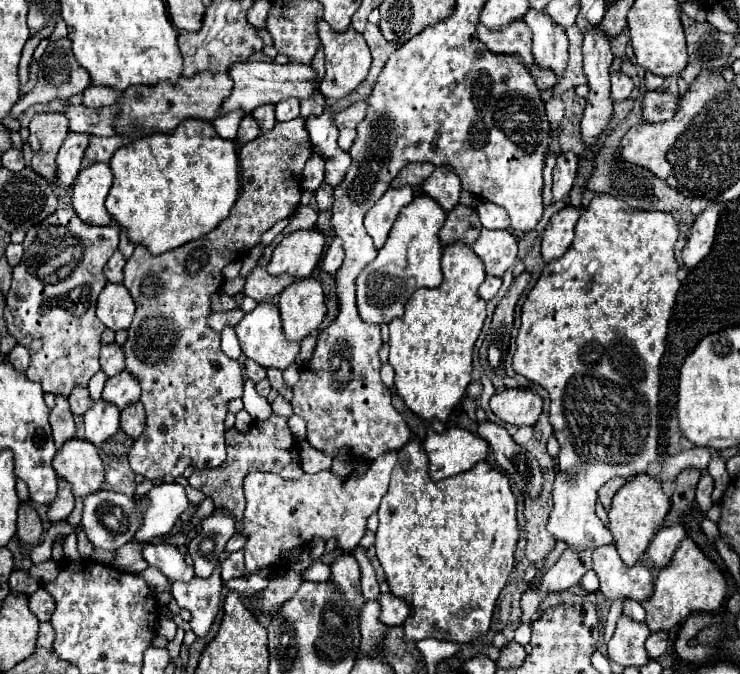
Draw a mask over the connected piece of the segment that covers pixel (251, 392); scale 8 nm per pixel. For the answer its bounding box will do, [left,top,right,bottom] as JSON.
[244,380,272,420]

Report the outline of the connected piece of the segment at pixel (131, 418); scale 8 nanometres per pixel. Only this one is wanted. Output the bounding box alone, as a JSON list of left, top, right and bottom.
[120,402,146,440]

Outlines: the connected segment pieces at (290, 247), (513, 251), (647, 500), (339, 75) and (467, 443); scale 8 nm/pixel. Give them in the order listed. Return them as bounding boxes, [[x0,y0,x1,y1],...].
[[268,228,324,278],[472,230,518,278],[608,474,670,566],[318,20,372,98],[422,428,488,480]]

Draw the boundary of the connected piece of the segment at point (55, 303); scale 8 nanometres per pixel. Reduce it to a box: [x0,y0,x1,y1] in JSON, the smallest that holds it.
[4,206,120,396]

